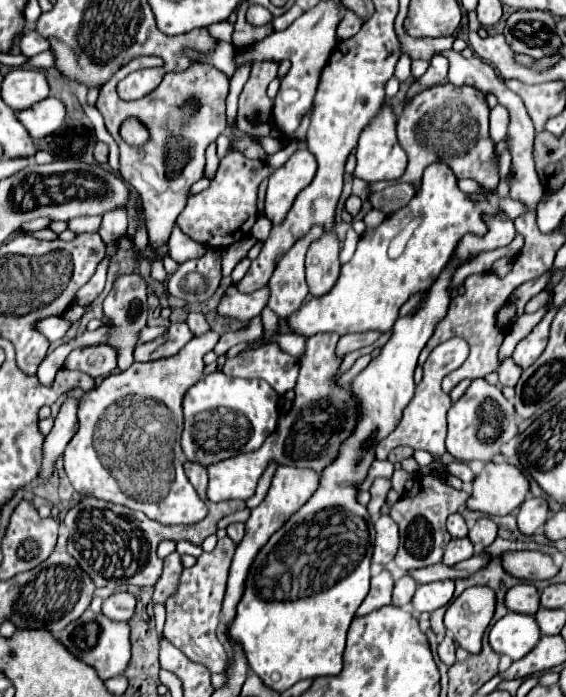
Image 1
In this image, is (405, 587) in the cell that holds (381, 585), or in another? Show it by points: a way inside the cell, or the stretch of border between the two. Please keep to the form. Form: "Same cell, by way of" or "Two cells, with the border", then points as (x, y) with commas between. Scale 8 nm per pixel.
Two cells, with the border (392, 596), (396, 577)

